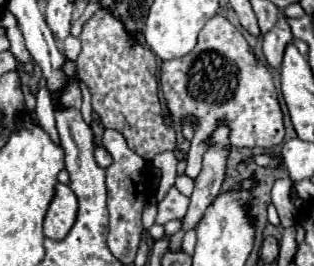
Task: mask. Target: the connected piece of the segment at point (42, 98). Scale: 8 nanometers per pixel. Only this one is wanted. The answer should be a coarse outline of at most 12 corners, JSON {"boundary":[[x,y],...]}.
{"boundary":[[45,79],[37,93],[39,125],[59,145],[55,111]]}

